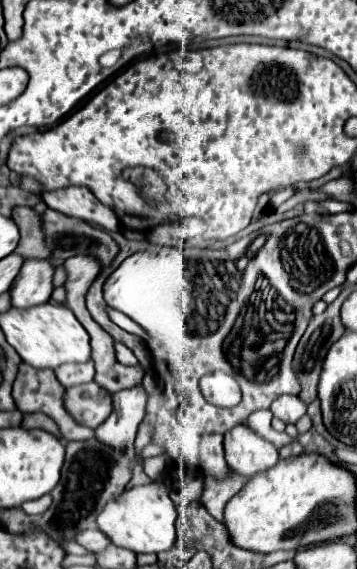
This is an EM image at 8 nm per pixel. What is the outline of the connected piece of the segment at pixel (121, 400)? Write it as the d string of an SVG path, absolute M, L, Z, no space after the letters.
M142 387L122 389L112 395L112 413L96 429L96 439L112 449L120 449L128 457L134 457L136 431L144 419L148 395Z

